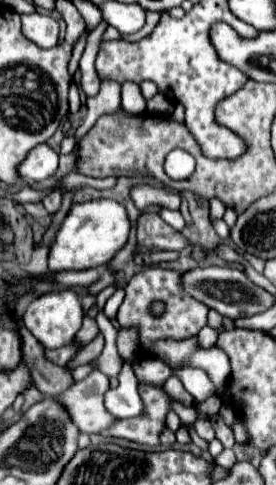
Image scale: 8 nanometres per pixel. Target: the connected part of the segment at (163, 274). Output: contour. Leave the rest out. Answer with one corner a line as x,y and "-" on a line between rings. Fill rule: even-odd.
150,267
140,271
138,275
132,277
132,281
124,287
126,297
124,303
118,309
118,323
122,327
138,327
140,329
140,347
148,349
148,345
160,337
192,337
196,335
204,325
206,325
206,313
208,307
200,305
190,293
184,291
182,283
182,271
170,271
170,269
160,269
160,267
-
154,303
164,303
164,313
160,317
152,315
152,305

